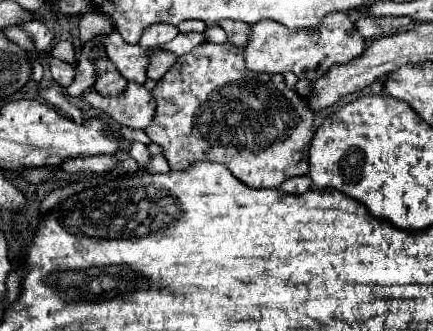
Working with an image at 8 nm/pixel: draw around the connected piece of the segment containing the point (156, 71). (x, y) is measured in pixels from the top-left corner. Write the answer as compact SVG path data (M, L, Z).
M153 49L149 53L149 65L147 65L147 77L149 79L161 79L161 75L165 75L165 71L169 71L169 67L173 67L173 63L177 63L177 55L173 55L171 51L163 51L163 49Z

